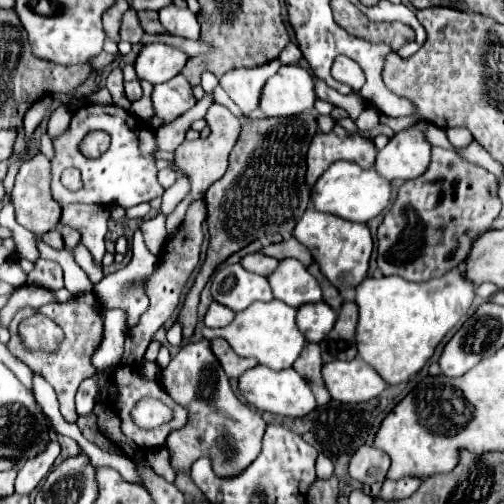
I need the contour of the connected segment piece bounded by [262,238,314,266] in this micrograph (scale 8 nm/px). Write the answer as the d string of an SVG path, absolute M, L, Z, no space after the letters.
M288 238L288 240L282 240L278 244L270 244L270 246L262 248L262 252L266 256L274 256L278 260L284 260L284 258L292 256L292 258L298 258L304 266L310 266L314 262L310 250L304 244L300 244L296 238Z

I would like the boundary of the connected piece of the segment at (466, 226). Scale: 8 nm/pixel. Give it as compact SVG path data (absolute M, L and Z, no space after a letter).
M434 148L428 170L422 176L406 180L400 186L392 210L384 216L378 228L378 268L382 270L384 276L396 274L412 282L430 280L436 274L442 276L444 272L462 264L462 260L466 258L472 246L472 240L490 228L498 212L500 212L500 200L496 194L496 176L484 170L482 166L464 160L454 150Z

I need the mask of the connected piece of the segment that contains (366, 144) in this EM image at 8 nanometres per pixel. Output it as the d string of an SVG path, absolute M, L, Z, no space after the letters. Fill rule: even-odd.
M336 124L328 134L318 132L312 138L308 150L306 182L312 188L316 180L336 160L350 160L350 162L358 162L362 168L372 168L376 160L376 152L378 150L370 138L362 138L360 134L348 132Z

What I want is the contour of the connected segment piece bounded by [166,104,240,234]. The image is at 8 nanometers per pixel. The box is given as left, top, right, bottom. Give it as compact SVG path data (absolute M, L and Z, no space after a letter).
M212 104L204 116L204 120L208 122L210 126L210 136L206 140L185 140L176 150L176 164L178 168L190 178L190 194L174 208L174 212L168 216L166 220L166 230L168 234L174 234L174 228L178 228L178 224L182 222L182 216L186 214L190 202L198 200L198 198L204 198L206 190L218 180L222 178L222 174L226 172L226 166L228 166L228 154L232 150L232 146L236 144L236 138L240 134L240 122L238 118L224 106L220 104Z

